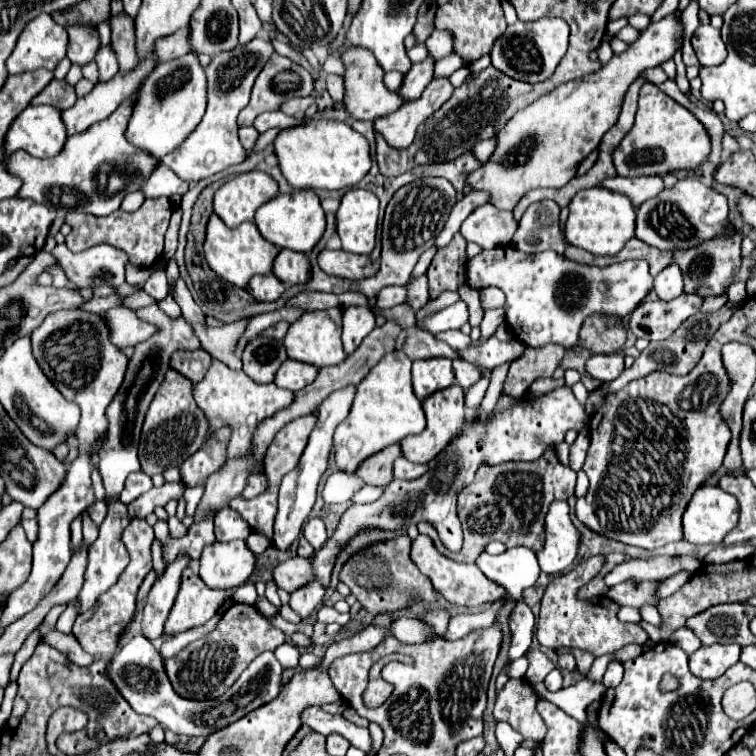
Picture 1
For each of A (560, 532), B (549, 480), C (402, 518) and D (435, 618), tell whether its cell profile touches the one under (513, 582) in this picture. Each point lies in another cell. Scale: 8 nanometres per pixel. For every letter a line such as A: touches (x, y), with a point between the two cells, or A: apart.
A: touches (538, 563)
B: touches (524, 546)
C: apart
D: apart

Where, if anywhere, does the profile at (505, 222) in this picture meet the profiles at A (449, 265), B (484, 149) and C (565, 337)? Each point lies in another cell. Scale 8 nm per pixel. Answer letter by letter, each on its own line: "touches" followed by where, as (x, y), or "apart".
A: touches (463, 236)
B: apart
C: touches (497, 247)

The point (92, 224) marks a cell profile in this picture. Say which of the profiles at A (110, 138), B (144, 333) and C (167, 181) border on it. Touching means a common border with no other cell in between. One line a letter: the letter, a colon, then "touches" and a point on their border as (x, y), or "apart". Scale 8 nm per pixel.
A: touches (90, 213)
B: apart
C: touches (157, 196)

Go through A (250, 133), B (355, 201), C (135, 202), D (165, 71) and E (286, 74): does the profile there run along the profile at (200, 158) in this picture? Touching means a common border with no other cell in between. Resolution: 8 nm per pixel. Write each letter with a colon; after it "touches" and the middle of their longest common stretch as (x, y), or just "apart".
A: touches (241, 143)
B: apart
C: apart
D: touches (201, 118)
E: touches (251, 89)

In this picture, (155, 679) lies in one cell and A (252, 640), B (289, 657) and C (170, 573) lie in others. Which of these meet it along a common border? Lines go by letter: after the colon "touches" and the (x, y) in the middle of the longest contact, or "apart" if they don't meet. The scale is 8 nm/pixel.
A: touches (213, 698)
B: touches (277, 660)
C: touches (146, 637)

